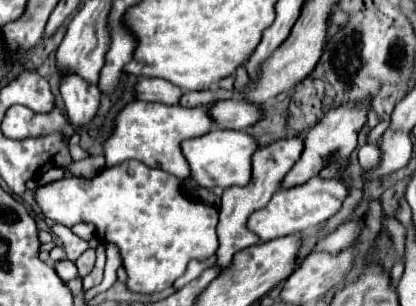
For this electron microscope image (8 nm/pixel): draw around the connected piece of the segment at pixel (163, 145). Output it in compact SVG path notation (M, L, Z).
M132 102L120 112L112 136L104 142L106 166L116 166L126 160L140 160L150 168L162 168L184 180L190 176L190 166L182 154L182 142L204 136L214 130L214 126L216 124L206 108L184 108L180 104L168 106L160 102Z

